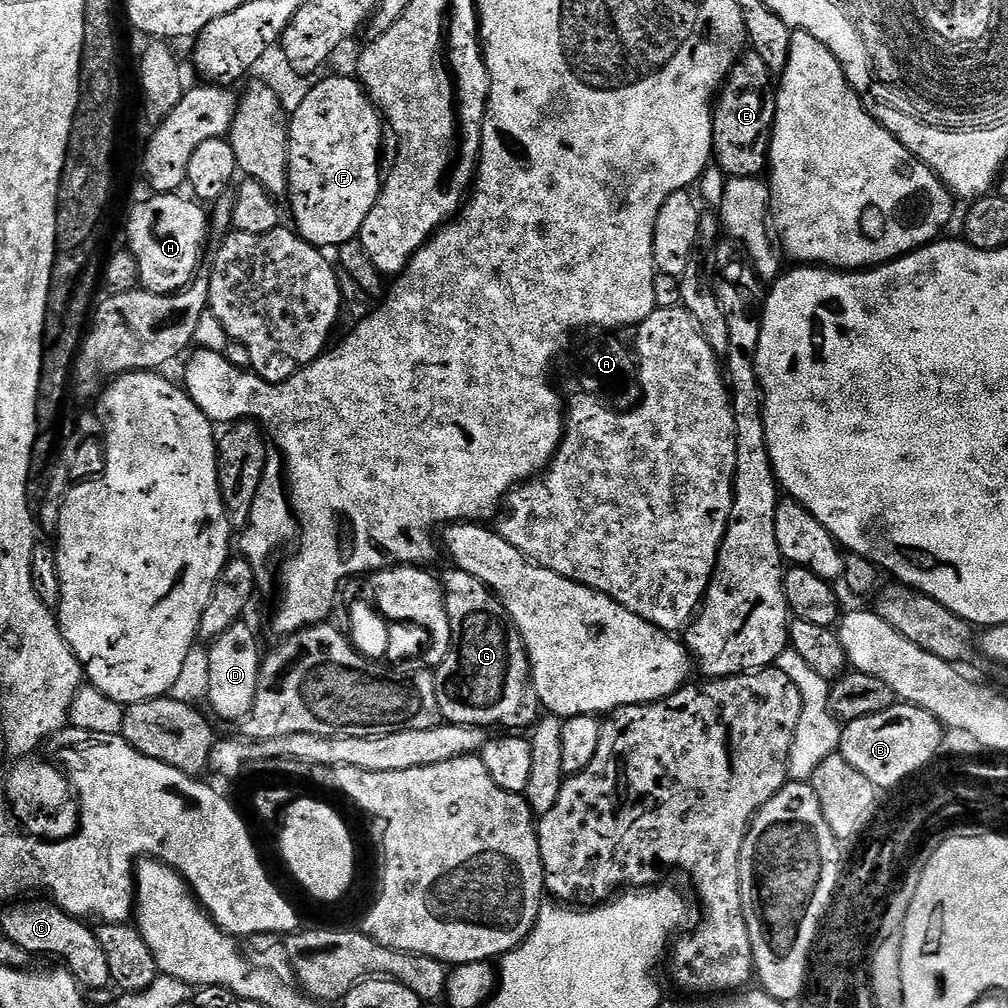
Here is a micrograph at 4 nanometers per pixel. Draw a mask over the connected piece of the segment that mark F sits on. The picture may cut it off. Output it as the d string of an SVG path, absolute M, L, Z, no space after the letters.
M328 76L300 100L288 125L288 191L298 235L315 248L347 246L359 237L366 214L374 210L382 187L382 116L359 79Z

